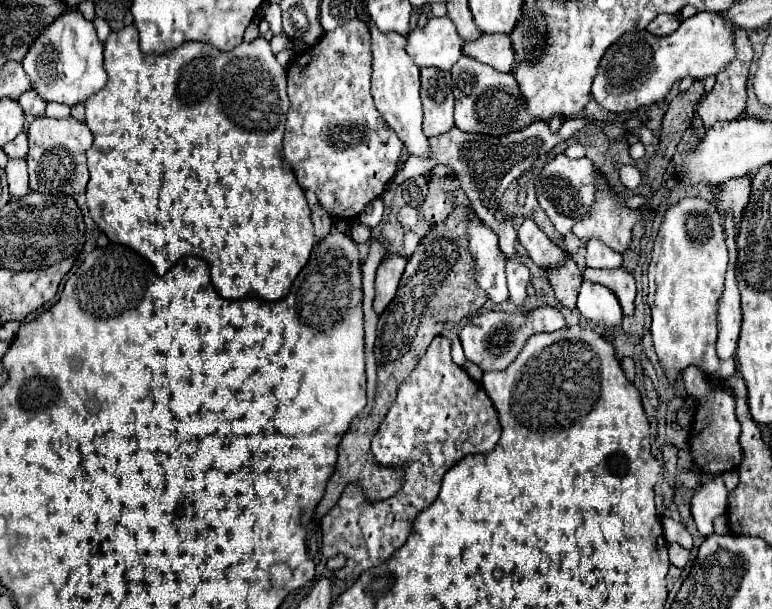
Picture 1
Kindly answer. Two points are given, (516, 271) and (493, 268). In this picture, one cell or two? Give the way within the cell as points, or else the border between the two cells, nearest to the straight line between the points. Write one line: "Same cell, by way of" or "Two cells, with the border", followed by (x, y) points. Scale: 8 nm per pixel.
Two cells, with the border (506, 258), (504, 271), (507, 277), (509, 299)

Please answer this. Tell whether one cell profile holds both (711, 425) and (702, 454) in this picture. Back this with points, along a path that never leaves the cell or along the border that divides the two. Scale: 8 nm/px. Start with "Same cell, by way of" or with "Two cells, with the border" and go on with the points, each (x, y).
Same cell, by way of (703, 440)

